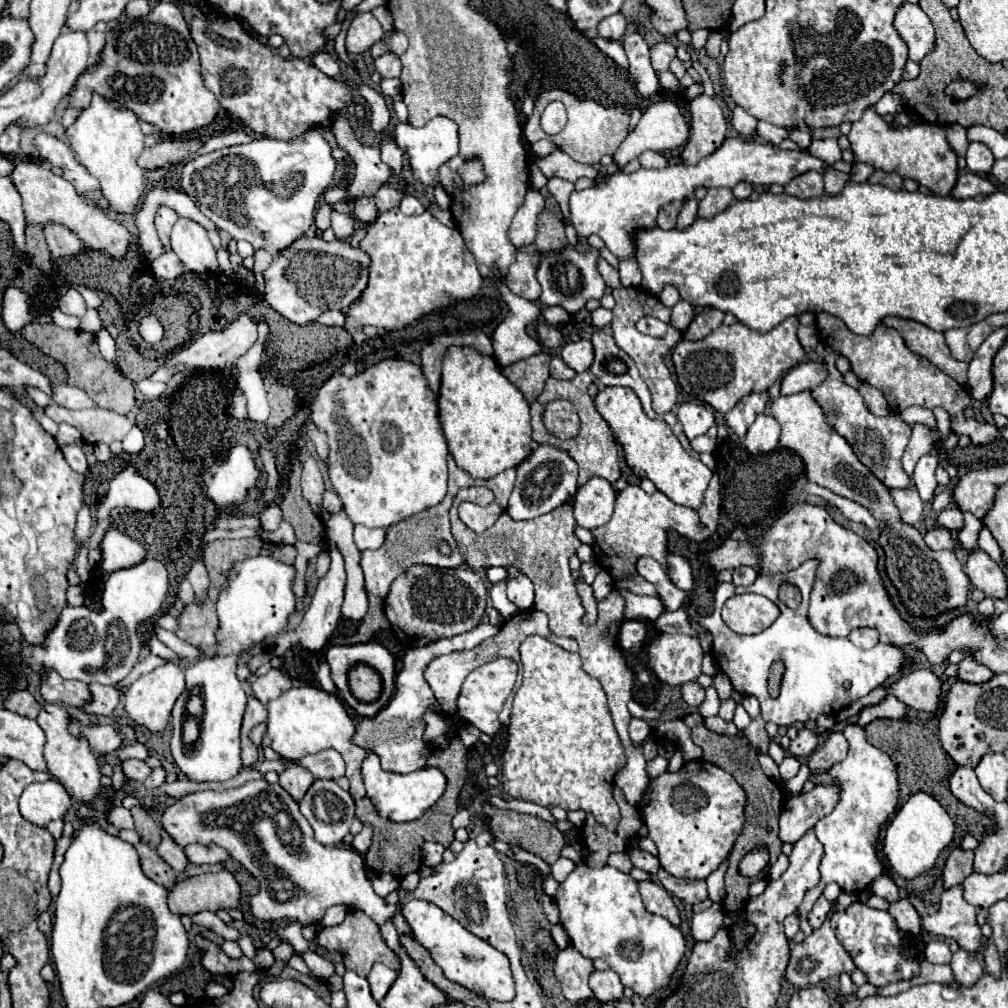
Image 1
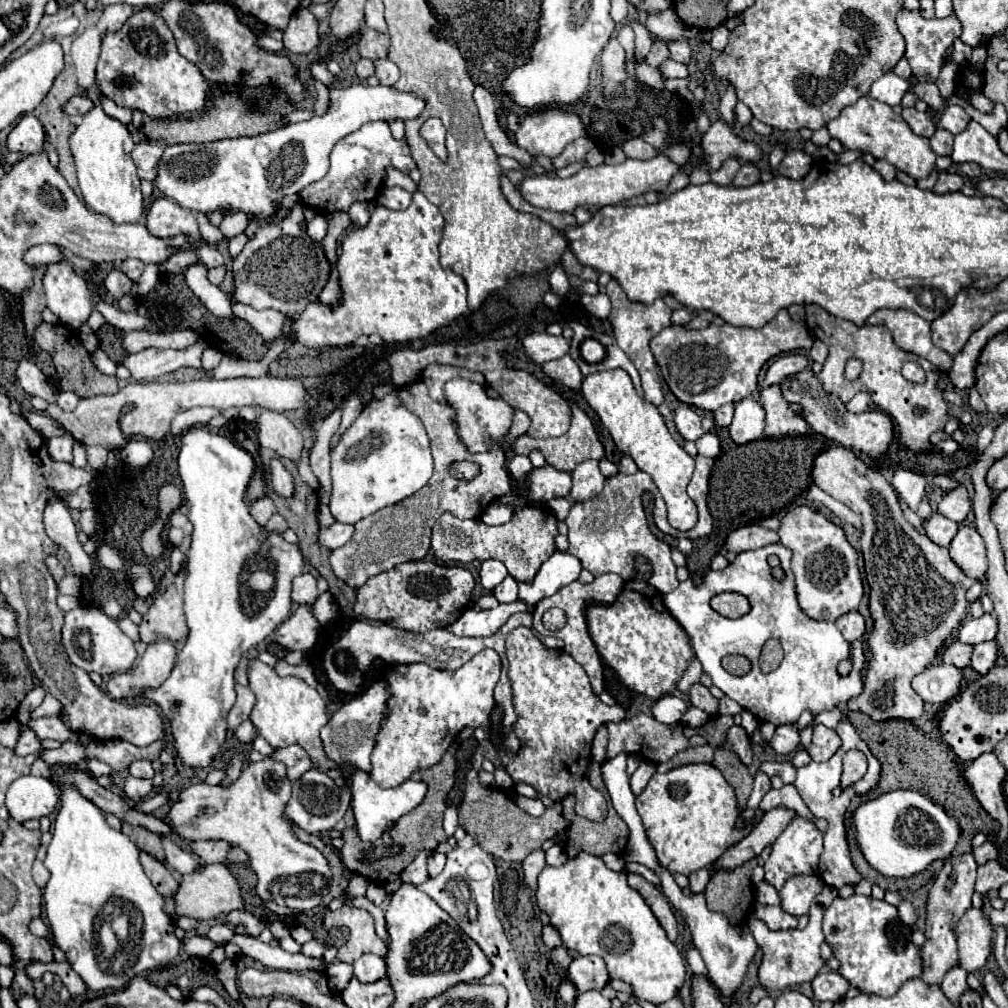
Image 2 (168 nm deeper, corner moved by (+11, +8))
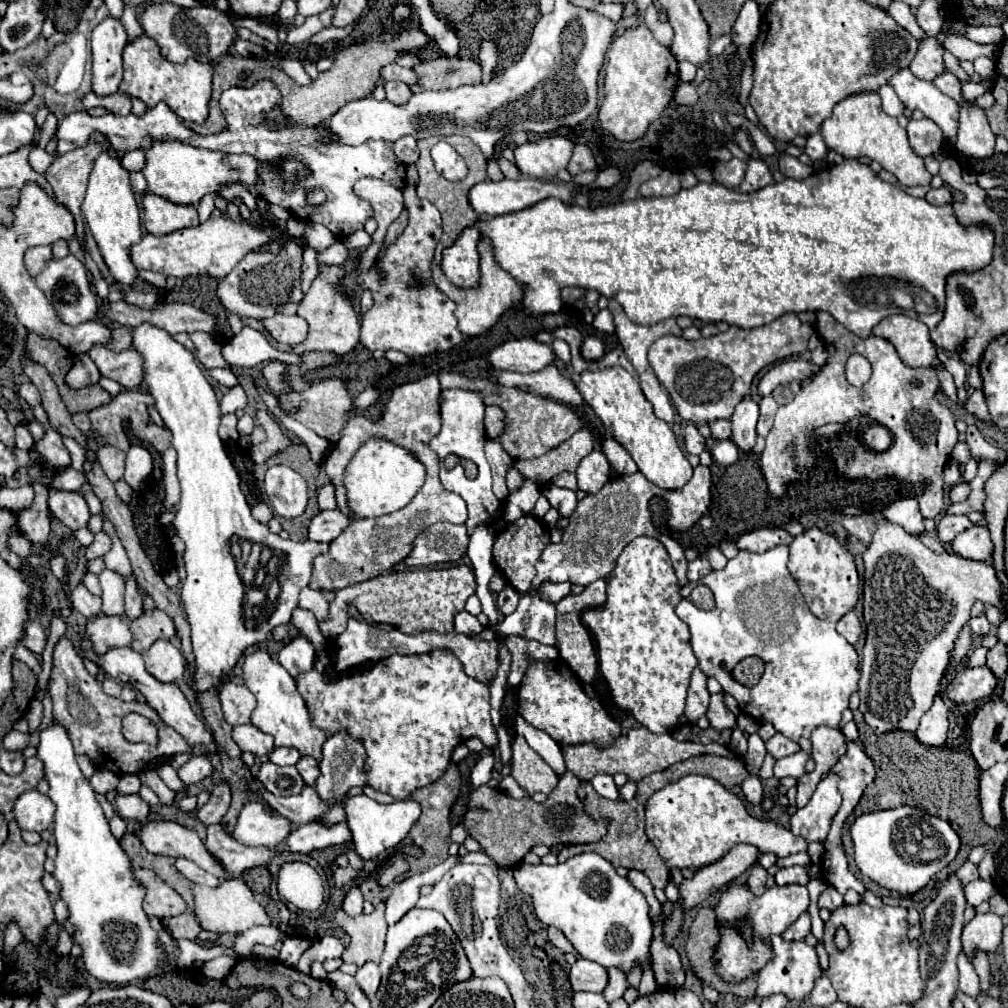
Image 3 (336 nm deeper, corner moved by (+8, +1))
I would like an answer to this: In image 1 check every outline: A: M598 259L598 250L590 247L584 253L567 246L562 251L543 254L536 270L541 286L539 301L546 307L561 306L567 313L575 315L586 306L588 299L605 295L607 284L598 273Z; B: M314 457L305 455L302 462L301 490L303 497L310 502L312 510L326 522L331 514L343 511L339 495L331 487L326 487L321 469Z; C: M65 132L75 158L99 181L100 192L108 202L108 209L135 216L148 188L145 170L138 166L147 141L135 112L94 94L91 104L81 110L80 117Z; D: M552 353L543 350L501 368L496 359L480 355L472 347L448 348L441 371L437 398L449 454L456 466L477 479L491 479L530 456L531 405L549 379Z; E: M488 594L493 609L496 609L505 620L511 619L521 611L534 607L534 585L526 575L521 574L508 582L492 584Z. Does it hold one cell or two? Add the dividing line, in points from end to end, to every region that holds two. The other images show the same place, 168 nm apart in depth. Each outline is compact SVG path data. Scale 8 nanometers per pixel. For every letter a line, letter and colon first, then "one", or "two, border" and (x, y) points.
A: one
B: two, border (326, 487), (321, 497), (321, 505), (331, 513)
C: one
D: two, border (501, 368), (501, 373), (530, 406)
E: two, border (507, 582), (507, 597), (521, 609)

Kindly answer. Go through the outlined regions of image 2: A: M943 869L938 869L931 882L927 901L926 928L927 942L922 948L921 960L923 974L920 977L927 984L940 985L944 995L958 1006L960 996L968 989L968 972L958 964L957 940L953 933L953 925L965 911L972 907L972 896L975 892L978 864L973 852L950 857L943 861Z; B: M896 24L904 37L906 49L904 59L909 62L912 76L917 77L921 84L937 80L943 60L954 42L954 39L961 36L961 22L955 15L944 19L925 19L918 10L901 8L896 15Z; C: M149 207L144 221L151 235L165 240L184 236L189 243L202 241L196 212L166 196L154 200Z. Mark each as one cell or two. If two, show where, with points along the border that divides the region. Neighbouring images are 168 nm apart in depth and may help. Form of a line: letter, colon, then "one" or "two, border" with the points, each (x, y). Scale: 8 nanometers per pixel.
A: two, border (957, 964), (954, 963), (945, 972), (940, 984)
B: one
C: one

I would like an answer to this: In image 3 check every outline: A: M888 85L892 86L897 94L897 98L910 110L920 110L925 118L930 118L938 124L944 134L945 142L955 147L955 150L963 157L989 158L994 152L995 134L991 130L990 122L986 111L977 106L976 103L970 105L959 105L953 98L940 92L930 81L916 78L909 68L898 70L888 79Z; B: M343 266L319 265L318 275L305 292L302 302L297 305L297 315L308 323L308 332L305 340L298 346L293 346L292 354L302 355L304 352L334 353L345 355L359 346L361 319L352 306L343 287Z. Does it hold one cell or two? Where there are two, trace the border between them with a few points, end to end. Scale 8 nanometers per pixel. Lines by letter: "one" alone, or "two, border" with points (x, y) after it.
A: two, border (959, 105), (956, 109), (958, 118), (954, 145)
B: one

